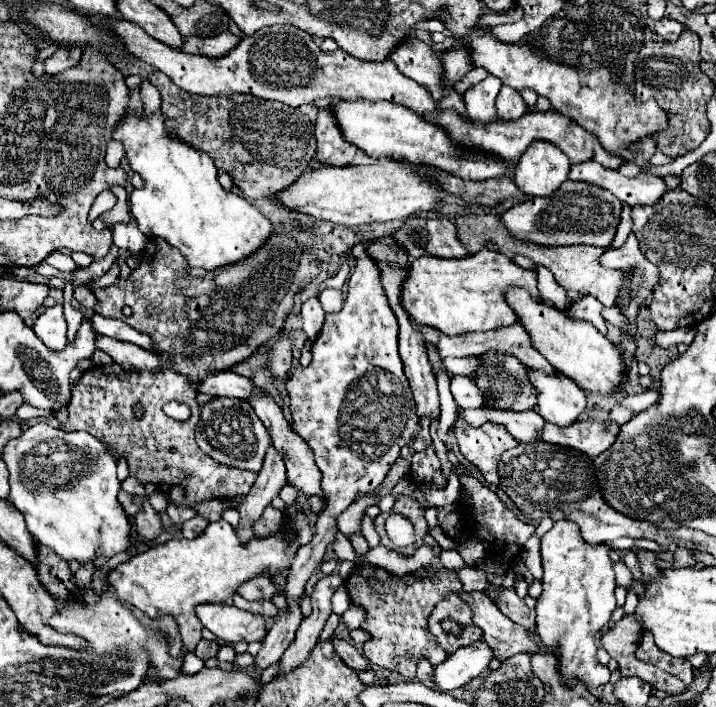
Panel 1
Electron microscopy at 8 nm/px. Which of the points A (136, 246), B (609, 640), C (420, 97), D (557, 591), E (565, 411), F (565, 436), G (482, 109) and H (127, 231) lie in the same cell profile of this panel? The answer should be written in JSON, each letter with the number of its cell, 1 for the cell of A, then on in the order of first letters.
{"A":1,"B":2,"C":3,"D":4,"E":5,"F":6,"G":7,"H":1}

